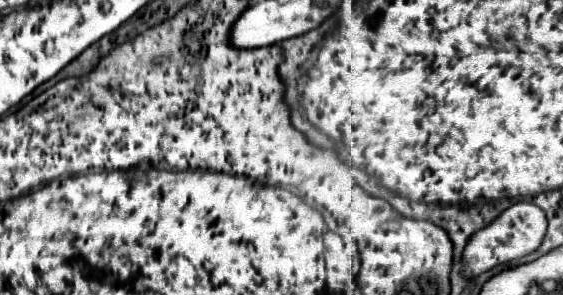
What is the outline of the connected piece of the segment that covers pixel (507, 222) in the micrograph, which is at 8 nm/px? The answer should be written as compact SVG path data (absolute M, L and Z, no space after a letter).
M531 202L513 204L497 220L493 220L487 228L483 228L471 236L471 240L463 252L463 274L467 278L475 278L475 276L491 270L493 266L523 258L523 256L535 252L535 248L539 248L539 244L543 242L545 230L547 230L547 220L545 220L545 212L539 206L535 206Z

